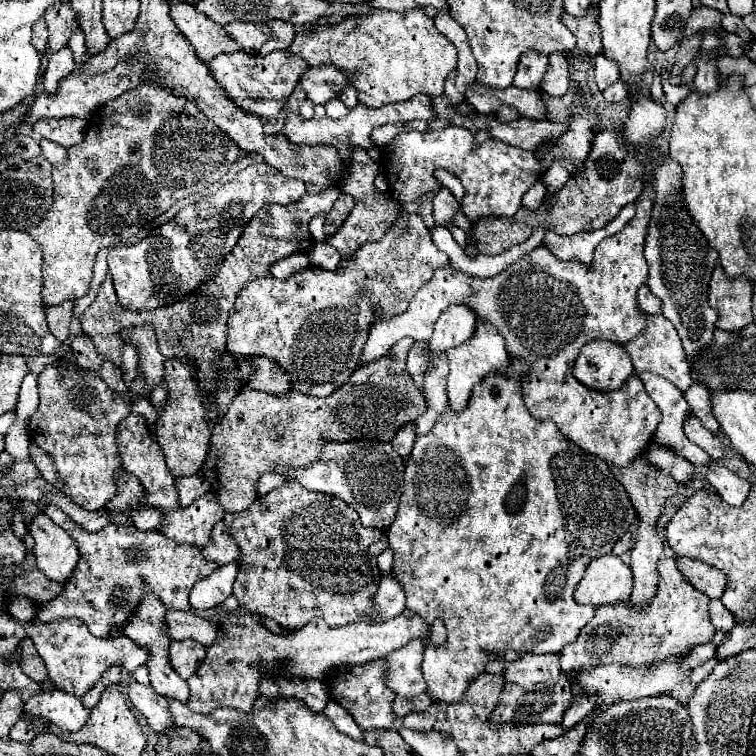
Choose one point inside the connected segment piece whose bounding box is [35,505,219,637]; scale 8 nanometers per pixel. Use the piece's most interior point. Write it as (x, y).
(105, 589)

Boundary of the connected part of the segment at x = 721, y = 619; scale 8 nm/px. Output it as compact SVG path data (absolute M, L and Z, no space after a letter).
M719 599L709 601L709 617L717 631L729 631L735 625L735 617L721 605Z

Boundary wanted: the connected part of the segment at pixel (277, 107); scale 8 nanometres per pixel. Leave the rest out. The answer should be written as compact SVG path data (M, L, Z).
M243 51L219 53L209 63L211 75L225 87L227 95L245 111L261 117L273 117L283 109L287 97L293 93L305 69L309 69L307 63L301 57L295 57L287 51L273 51L269 55L251 55Z

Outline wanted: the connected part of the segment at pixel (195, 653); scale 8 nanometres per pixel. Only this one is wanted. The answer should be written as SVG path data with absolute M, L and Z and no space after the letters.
M185 639L185 641L173 641L169 645L169 661L173 663L173 669L181 679L189 679L203 659L205 659L205 647L197 641Z

